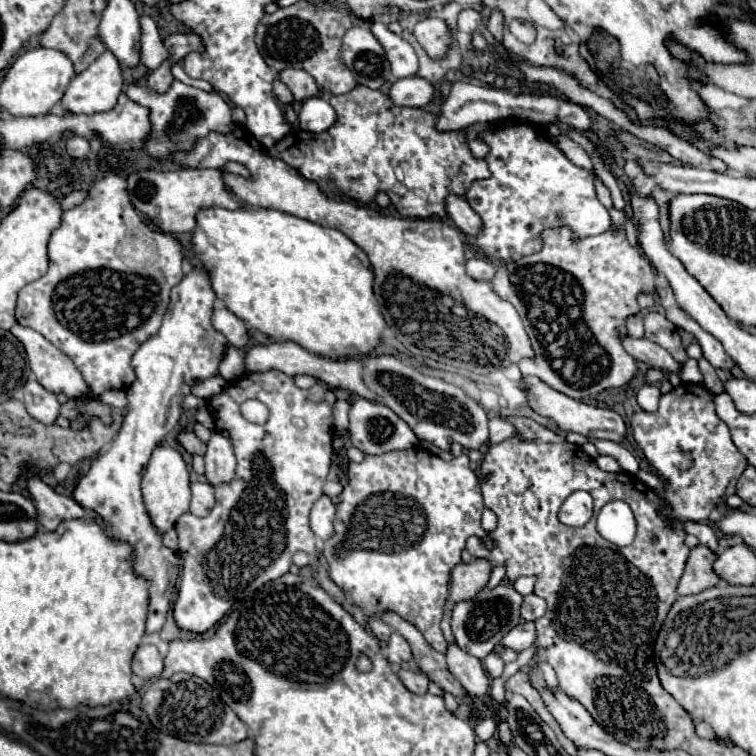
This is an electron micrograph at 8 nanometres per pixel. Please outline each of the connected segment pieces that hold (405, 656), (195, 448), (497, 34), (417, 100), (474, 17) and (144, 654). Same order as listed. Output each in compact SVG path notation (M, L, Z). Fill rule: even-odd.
M394 632L390 636L390 642L386 646L386 656L388 656L388 662L398 664L398 666L406 664L406 662L410 662L414 658L412 650L410 650L410 644L398 632Z
M192 430L180 432L180 434L178 434L178 442L180 442L180 446L182 446L186 452L190 452L190 454L200 454L200 456L206 454L206 444L204 444Z
M492 12L492 16L490 16L490 20L488 20L488 30L492 32L492 36L496 38L496 44L500 44L502 42L502 14L500 12Z
M412 76L412 78L400 78L392 84L390 88L390 98L398 104L398 106L426 106L430 102L434 102L438 96L438 90L434 88L434 84L430 84L428 80L420 78L420 76Z
M472 8L462 10L460 16L458 16L458 32L468 32L470 34L478 28L480 22L482 22L482 16L476 10L472 10Z
M140 644L134 658L132 658L132 672L140 678L154 678L162 672L162 658L156 650L156 646L152 644Z

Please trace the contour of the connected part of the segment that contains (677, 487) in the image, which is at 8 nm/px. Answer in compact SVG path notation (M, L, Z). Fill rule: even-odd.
M682 382L668 394L662 394L656 412L636 412L630 426L638 448L666 480L666 492L656 490L656 494L670 504L672 516L680 522L708 520L712 504L726 496L732 478L740 478L748 466L748 460L732 442L730 428L718 418L714 396L704 384Z

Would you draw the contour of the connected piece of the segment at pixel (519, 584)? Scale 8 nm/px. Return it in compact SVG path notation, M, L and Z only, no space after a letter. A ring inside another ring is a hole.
M520 577L513 583L513 587L523 596L531 594L533 591L534 583L536 581L535 577Z

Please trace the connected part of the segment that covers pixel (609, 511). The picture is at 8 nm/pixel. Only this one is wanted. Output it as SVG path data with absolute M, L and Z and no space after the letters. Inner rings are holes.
M610 502L598 512L598 532L616 546L628 546L636 534L636 520L626 502Z

